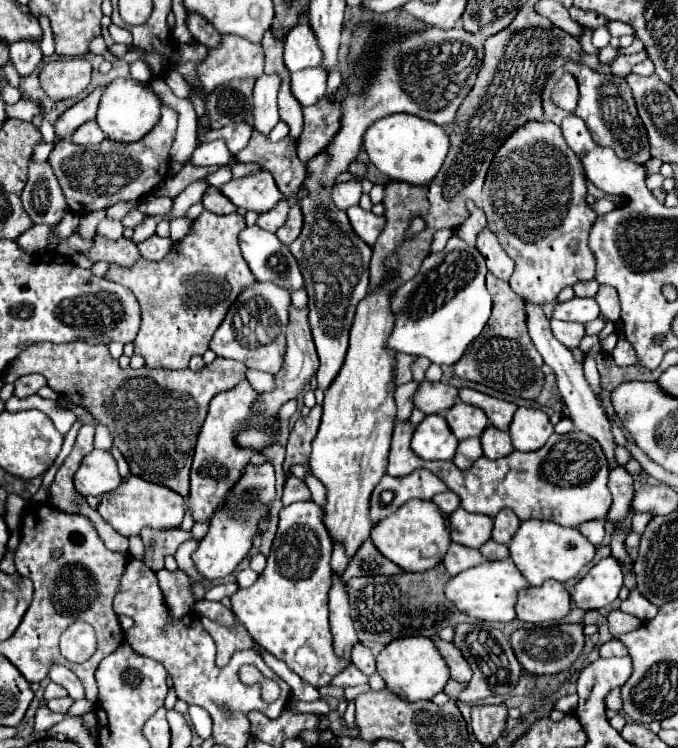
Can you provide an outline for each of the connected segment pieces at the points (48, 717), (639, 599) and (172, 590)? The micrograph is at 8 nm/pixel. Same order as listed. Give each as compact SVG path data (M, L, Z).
M40 706L36 710L36 732L42 732L42 730L50 730L52 726L56 726L58 722L62 722L68 714L56 714L52 710L48 710L48 706Z
M632 590L630 596L628 596L628 600L624 600L620 604L620 610L628 612L628 614L632 614L632 616L636 616L636 618L640 618L640 620L646 622L646 620L652 620L656 616L658 606L650 604L638 590Z
M160 570L158 574L158 582L160 588L164 590L168 608L172 610L172 614L176 614L176 618L192 612L194 608L194 598L192 598L192 582L188 578L188 574L184 570Z

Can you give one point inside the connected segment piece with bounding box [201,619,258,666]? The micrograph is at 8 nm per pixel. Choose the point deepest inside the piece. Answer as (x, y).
(237, 638)

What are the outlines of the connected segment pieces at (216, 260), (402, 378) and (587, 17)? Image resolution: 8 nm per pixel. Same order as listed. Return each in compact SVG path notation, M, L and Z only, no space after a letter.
M204 210L192 222L190 234L180 242L172 244L172 250L160 262L148 262L140 258L140 262L130 268L110 264L110 272L106 278L130 288L140 304L142 324L134 340L134 354L140 354L150 368L188 368L188 362L194 354L202 356L208 350L208 342L216 332L216 326L220 326L220 322L224 320L228 306L232 306L232 298L236 298L236 294L240 294L244 286L250 286L256 280L254 274L248 270L240 248L236 246L236 238L244 226L246 222L240 214L218 216Z
M396 354L396 386L410 382L413 379L411 365L415 358L415 356L408 354Z
M570 6L570 16L580 26L588 26L588 28L598 28L598 26L604 26L604 22L606 22L604 16L598 16L594 12L584 12L584 10L576 8L576 6Z

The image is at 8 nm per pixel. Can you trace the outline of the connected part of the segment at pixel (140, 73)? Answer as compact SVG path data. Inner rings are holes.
M144 60L134 62L134 64L130 66L130 70L132 70L132 78L138 80L138 82L148 82L148 80L152 78L152 72L150 72L150 68L146 66Z

